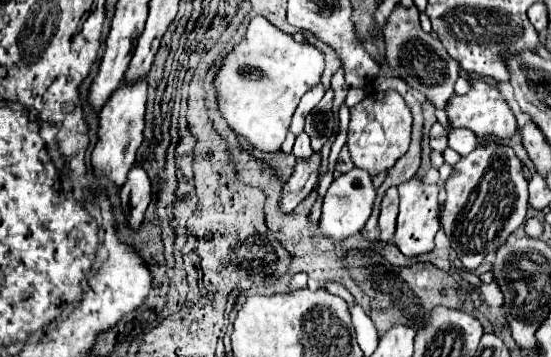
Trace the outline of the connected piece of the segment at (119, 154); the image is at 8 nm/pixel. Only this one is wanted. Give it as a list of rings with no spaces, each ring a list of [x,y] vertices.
[[[139,81],[133,85],[121,83],[119,89],[111,95],[107,105],[99,113],[99,141],[93,149],[93,173],[95,177],[107,177],[119,189],[123,187],[127,173],[135,163],[135,151],[143,141],[143,115],[145,115],[145,101],[147,101],[147,81]]]

